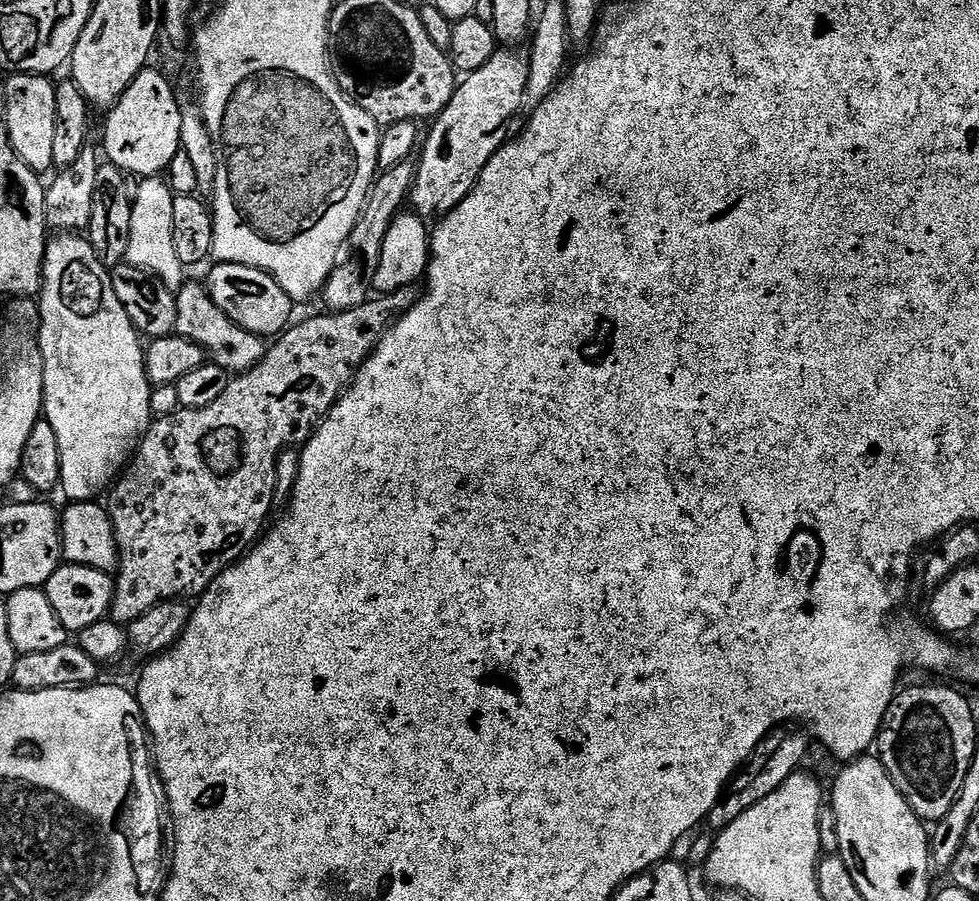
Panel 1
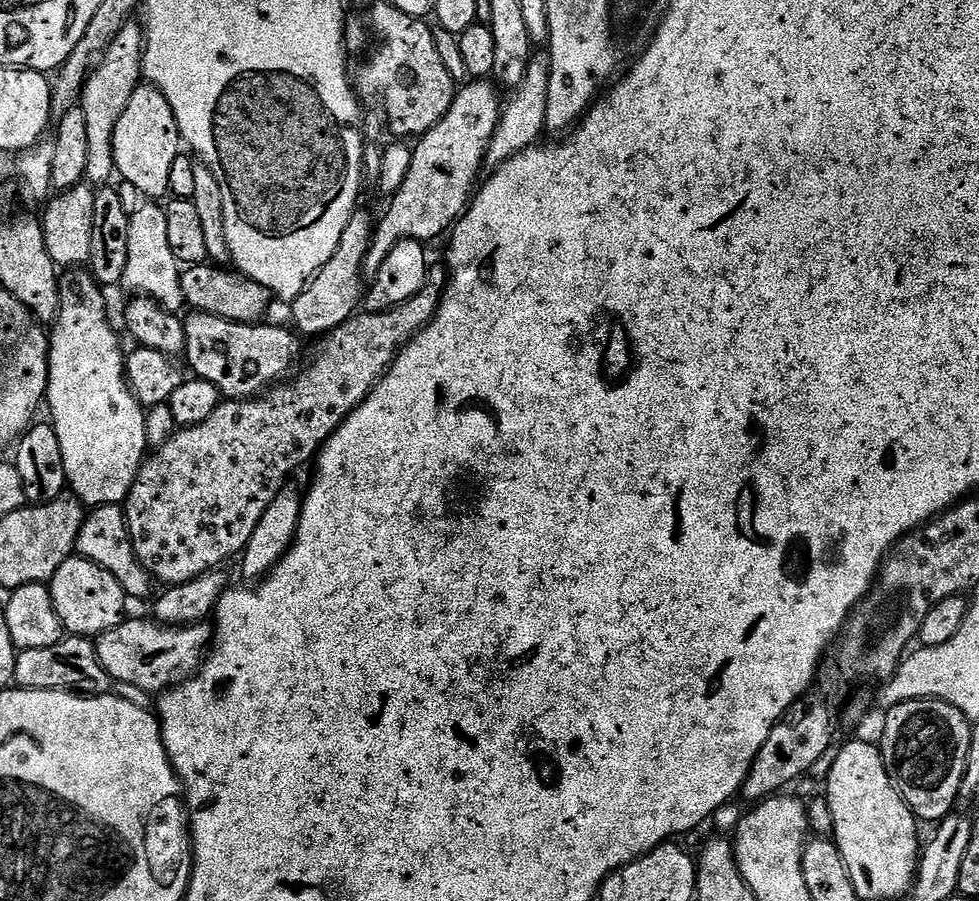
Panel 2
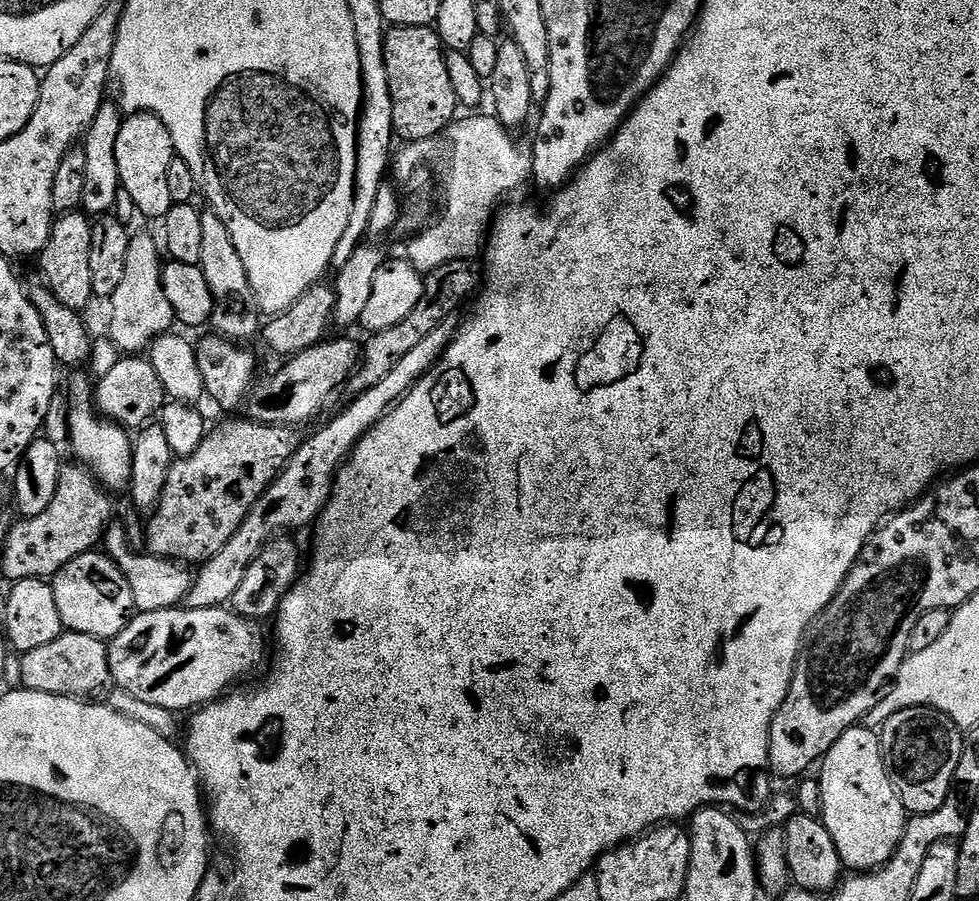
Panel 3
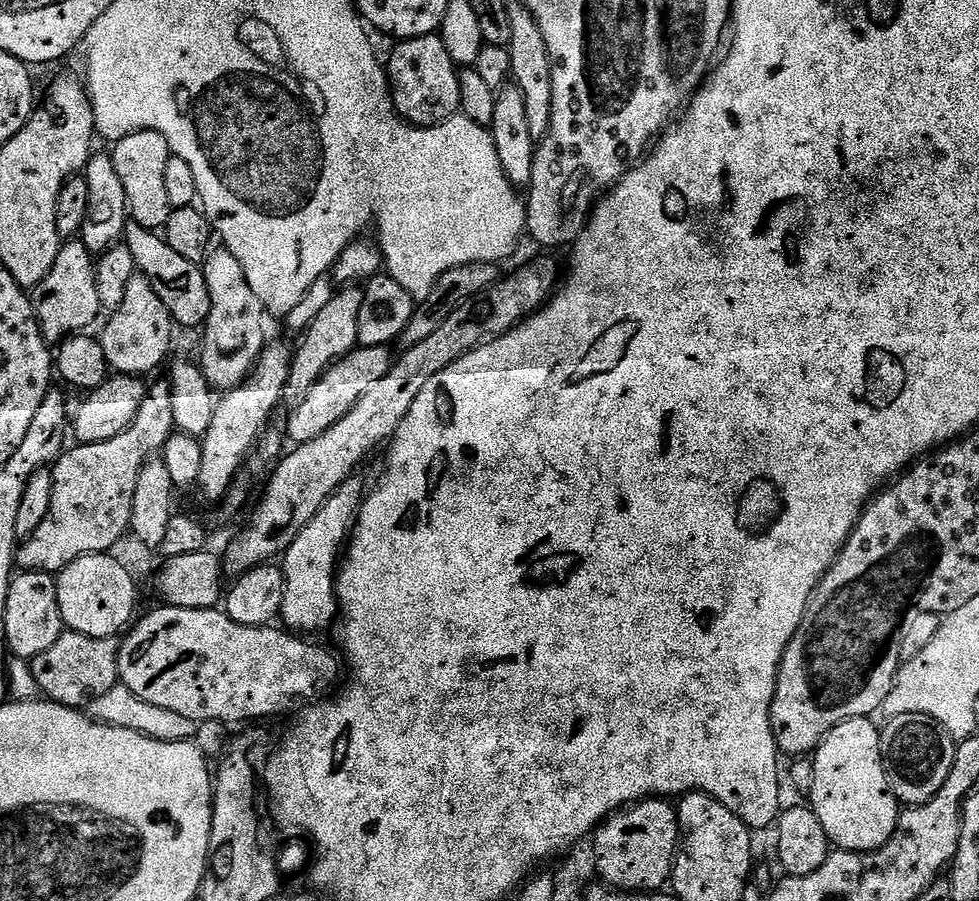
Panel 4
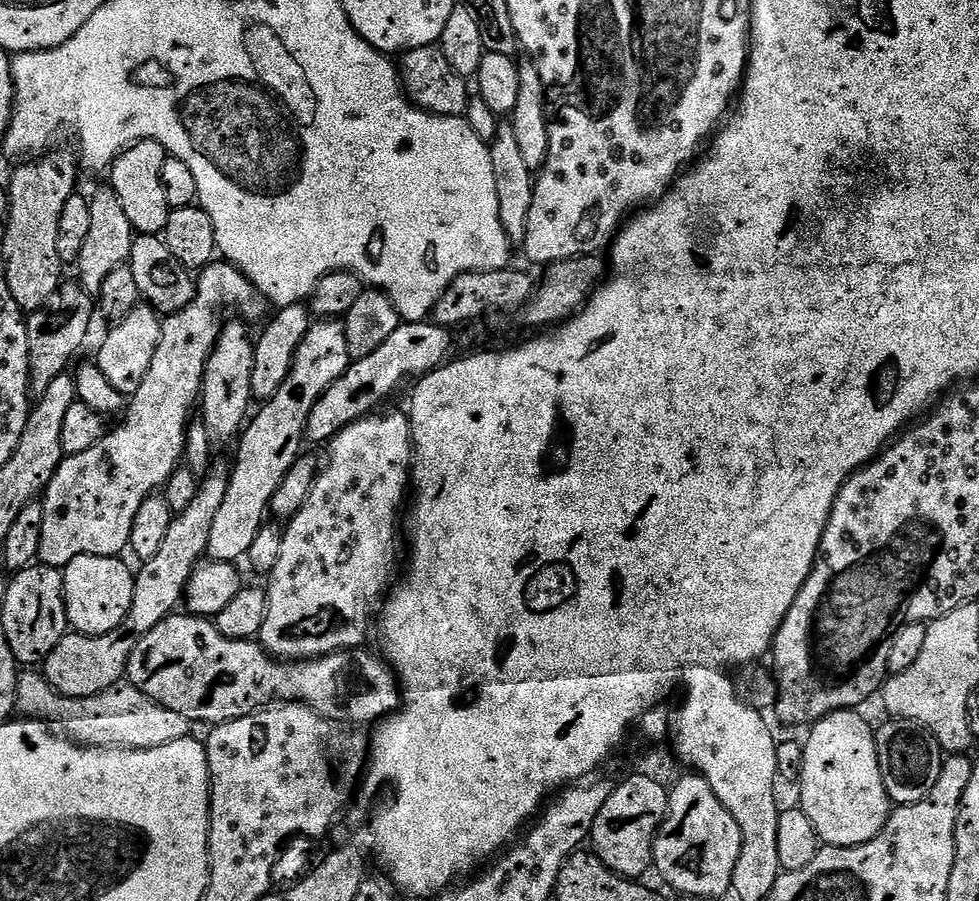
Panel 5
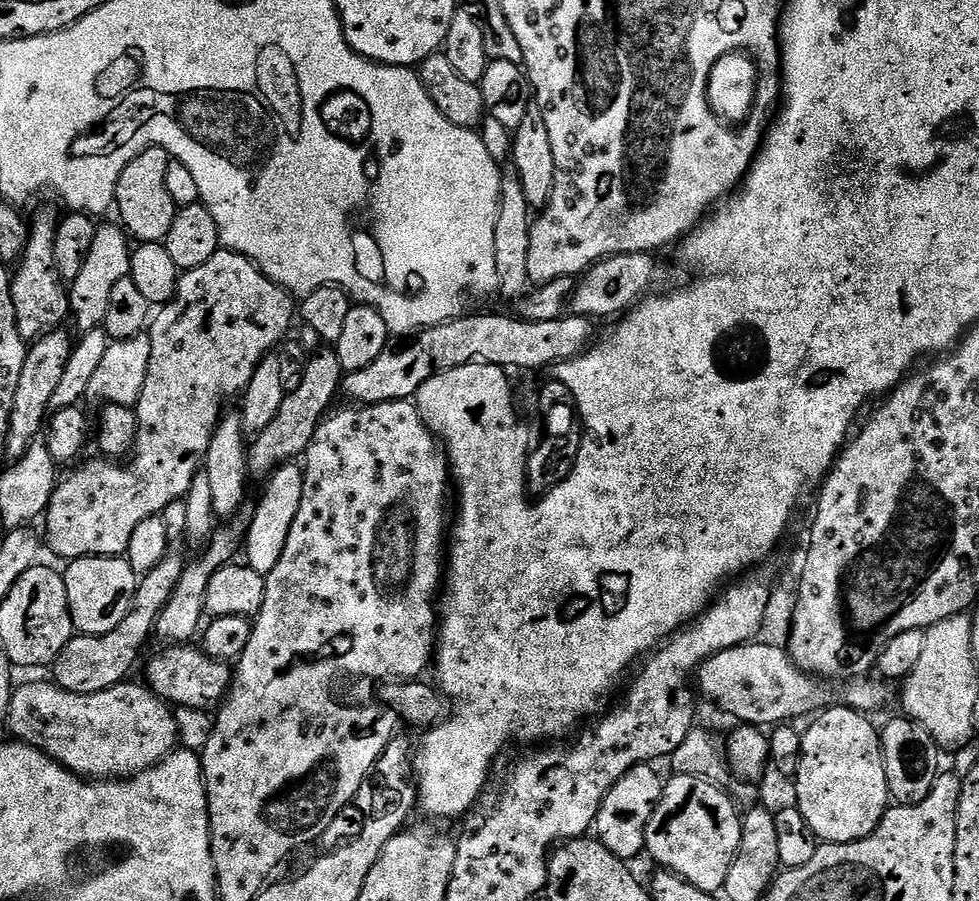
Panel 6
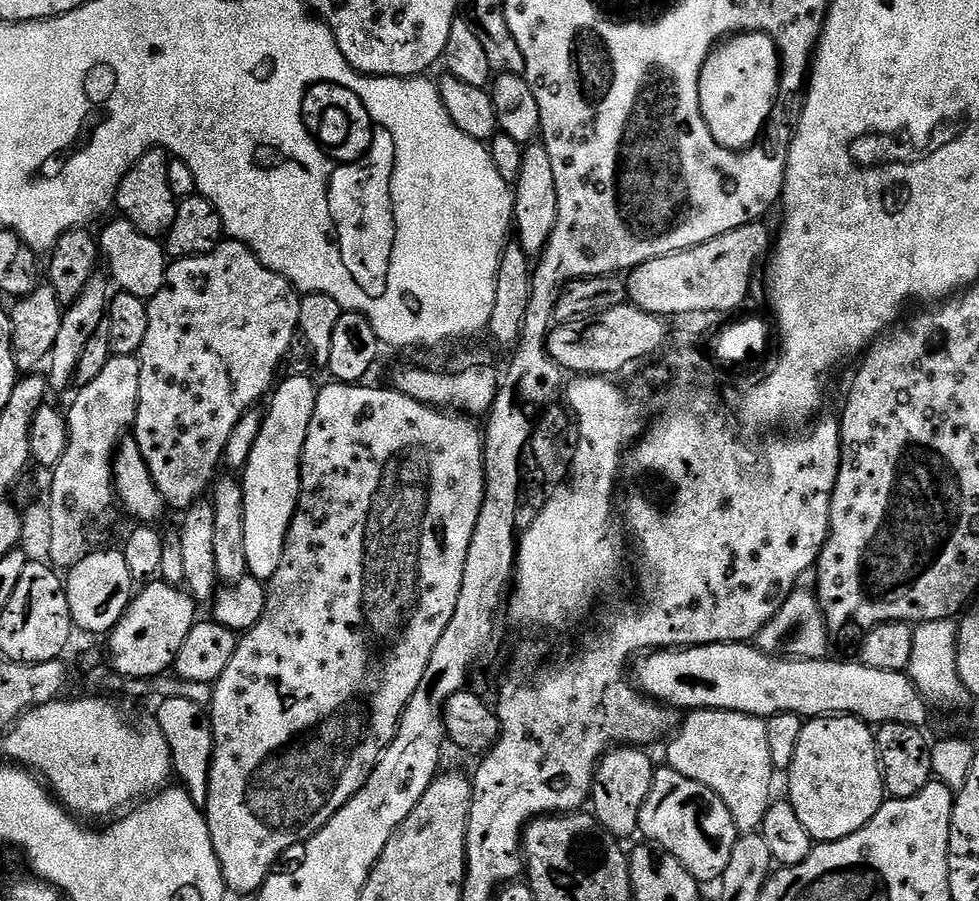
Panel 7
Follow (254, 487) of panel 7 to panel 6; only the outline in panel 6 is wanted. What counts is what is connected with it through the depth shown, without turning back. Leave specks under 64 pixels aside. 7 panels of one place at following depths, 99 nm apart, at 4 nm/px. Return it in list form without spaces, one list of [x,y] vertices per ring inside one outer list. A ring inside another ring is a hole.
[[[289,462],[280,465],[267,477],[268,485],[256,506],[252,521],[246,524],[246,563],[262,577],[268,577],[270,570],[278,566],[278,558],[282,558],[282,549],[286,546],[286,538],[290,534],[290,526],[294,526],[294,517],[298,515],[298,506],[302,506],[302,486],[304,474],[301,465]]]

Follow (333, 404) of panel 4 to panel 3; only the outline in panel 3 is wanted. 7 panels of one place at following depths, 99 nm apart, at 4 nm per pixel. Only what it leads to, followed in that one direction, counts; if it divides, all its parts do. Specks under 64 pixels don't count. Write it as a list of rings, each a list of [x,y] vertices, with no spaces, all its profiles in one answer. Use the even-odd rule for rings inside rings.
[[[325,338],[312,348],[302,350],[297,356],[289,356],[280,368],[280,389],[272,396],[272,404],[252,404],[247,415],[261,424],[297,426],[308,424],[328,404],[328,399],[339,388],[347,385],[361,359],[362,348],[352,340]]]

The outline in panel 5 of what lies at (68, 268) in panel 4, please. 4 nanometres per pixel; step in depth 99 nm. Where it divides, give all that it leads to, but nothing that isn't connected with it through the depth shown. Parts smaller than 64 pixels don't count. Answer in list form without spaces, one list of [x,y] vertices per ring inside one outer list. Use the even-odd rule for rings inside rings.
[[[64,282],[56,291],[50,308],[53,308],[53,312],[45,311],[39,317],[39,319],[41,318],[40,324],[34,324],[34,322],[28,324],[28,341],[30,342],[28,365],[30,366],[30,382],[32,383],[31,391],[36,394],[46,391],[50,387],[50,382],[54,382],[54,378],[63,376],[69,371],[68,363],[79,354],[80,347],[87,342],[88,331],[92,328],[92,312],[94,316],[94,296],[93,293],[87,292],[79,282],[73,282],[73,284]]]

